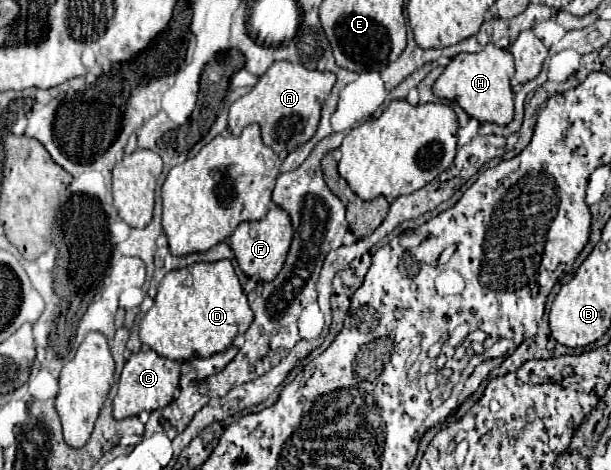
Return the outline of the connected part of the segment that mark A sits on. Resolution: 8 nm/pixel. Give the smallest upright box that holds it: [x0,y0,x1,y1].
[229,62,335,154]

